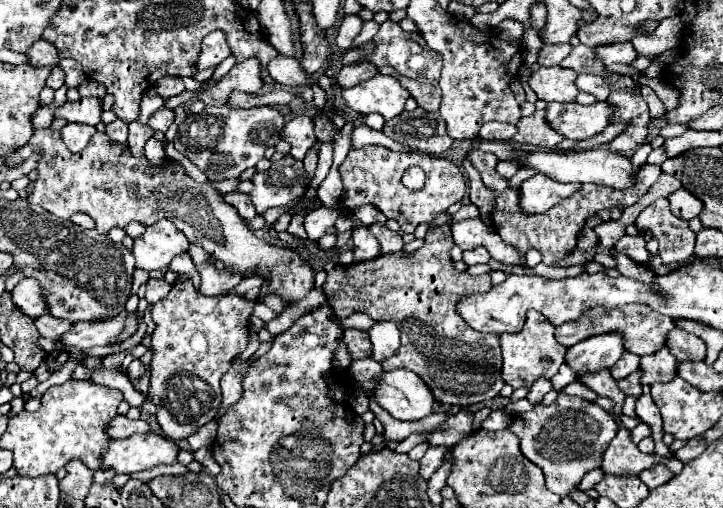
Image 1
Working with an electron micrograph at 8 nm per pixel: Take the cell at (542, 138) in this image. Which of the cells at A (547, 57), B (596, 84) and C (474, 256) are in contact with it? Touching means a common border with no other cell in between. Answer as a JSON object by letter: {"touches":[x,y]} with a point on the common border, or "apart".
{"A":"apart","B":"apart","C":"apart"}

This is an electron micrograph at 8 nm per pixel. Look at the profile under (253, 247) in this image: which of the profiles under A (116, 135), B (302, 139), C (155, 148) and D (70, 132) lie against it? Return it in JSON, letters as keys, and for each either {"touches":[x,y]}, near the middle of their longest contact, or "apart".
{"A":{"touches":[110,140]},"B":"apart","C":{"touches":[152,165]},"D":{"touches":[76,151]}}

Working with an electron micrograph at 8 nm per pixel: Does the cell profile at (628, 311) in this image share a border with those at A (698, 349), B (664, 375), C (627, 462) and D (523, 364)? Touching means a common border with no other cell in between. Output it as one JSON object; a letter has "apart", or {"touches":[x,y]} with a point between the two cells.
{"A":{"touches":[666,336]},"B":{"touches":[653,352]},"C":"apart","D":{"touches":[557,340]}}

